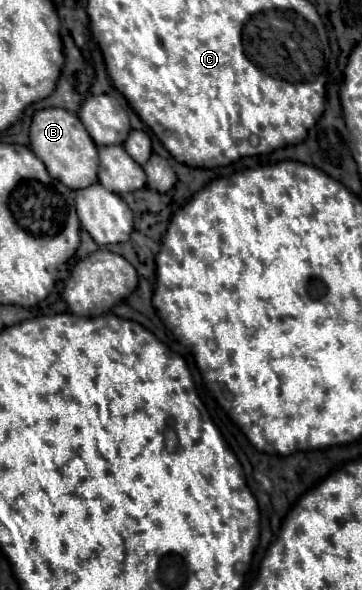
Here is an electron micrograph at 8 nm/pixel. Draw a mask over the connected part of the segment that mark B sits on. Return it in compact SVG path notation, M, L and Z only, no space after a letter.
M42 109L30 125L30 149L40 157L48 173L70 189L84 189L98 181L98 149L84 129L82 121L66 109Z

